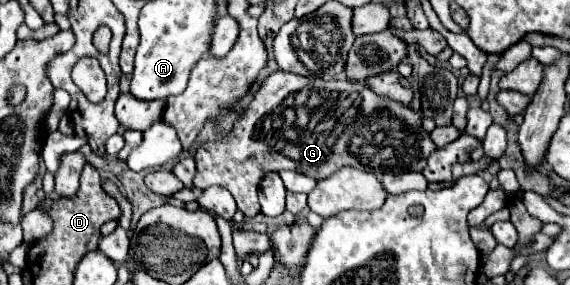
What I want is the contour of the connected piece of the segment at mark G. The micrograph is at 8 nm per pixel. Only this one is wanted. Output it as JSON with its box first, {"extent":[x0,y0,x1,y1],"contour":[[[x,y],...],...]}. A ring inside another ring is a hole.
{"extent":[194,71,434,217],"contour":[[[276,71],[260,85],[254,101],[248,111],[234,123],[234,131],[222,141],[210,141],[202,145],[196,159],[196,177],[194,185],[198,189],[208,189],[212,185],[224,187],[236,199],[238,209],[246,217],[254,217],[260,213],[258,203],[258,183],[266,173],[280,173],[282,169],[300,171],[312,179],[324,179],[336,173],[340,167],[350,165],[362,171],[372,171],[374,175],[384,173],[404,173],[404,171],[424,171],[426,159],[434,151],[434,143],[430,135],[422,129],[420,113],[410,107],[396,103],[386,97],[378,97],[364,83],[352,81],[324,81],[320,77],[302,77],[288,71]],[[368,121],[378,121],[376,129],[366,129]]]}

